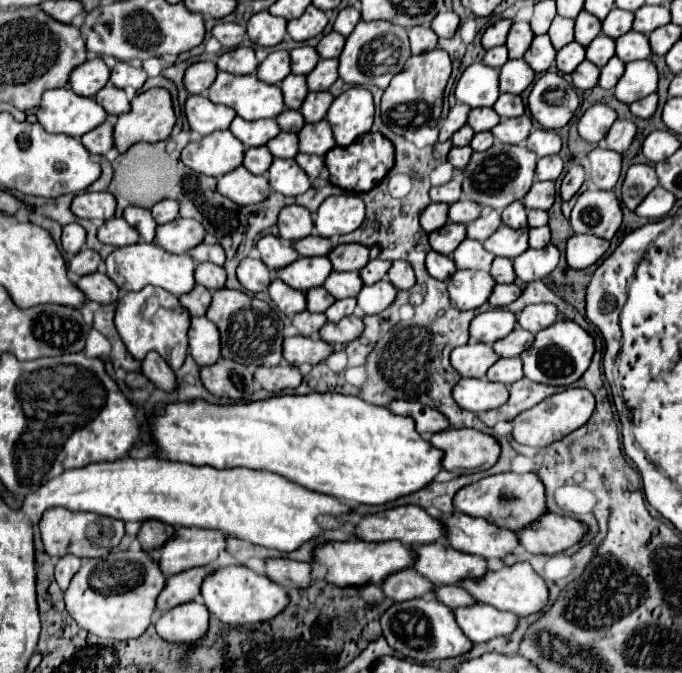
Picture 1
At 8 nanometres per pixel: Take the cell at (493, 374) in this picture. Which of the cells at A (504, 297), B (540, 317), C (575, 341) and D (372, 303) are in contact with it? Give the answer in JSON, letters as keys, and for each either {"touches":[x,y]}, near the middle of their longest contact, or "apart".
{"A":"apart","B":"apart","C":{"touches":[522,366]},"D":"apart"}

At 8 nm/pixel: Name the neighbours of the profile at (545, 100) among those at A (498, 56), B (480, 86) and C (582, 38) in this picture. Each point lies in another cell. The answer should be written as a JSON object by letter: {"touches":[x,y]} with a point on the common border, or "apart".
{"A":"apart","B":"apart","C":"apart"}

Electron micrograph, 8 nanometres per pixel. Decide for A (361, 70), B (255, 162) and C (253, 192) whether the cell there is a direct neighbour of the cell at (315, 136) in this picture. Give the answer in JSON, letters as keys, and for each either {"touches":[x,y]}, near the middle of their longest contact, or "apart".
{"A":"apart","B":"apart","C":"apart"}

